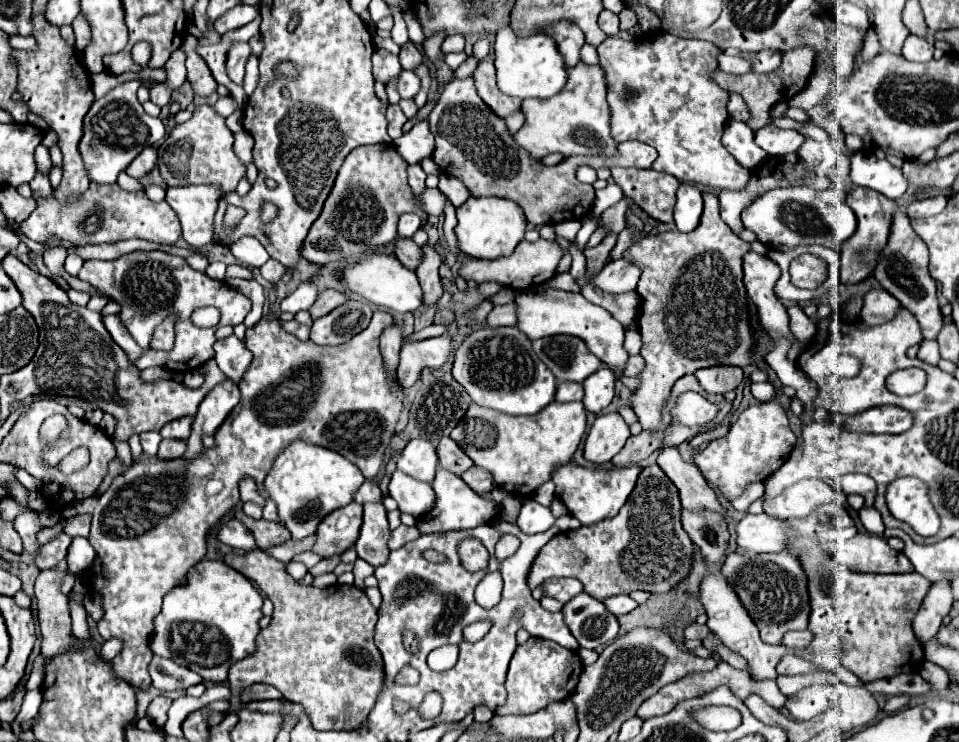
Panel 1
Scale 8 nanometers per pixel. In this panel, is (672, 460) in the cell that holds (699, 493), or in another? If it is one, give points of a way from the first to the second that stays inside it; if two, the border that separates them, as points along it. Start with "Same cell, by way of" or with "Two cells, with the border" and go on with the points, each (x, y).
Same cell, by way of (691, 474)

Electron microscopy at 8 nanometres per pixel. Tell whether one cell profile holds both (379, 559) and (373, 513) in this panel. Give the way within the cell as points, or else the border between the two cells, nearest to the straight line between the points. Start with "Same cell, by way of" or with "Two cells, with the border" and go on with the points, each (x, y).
Same cell, by way of (381, 536)

